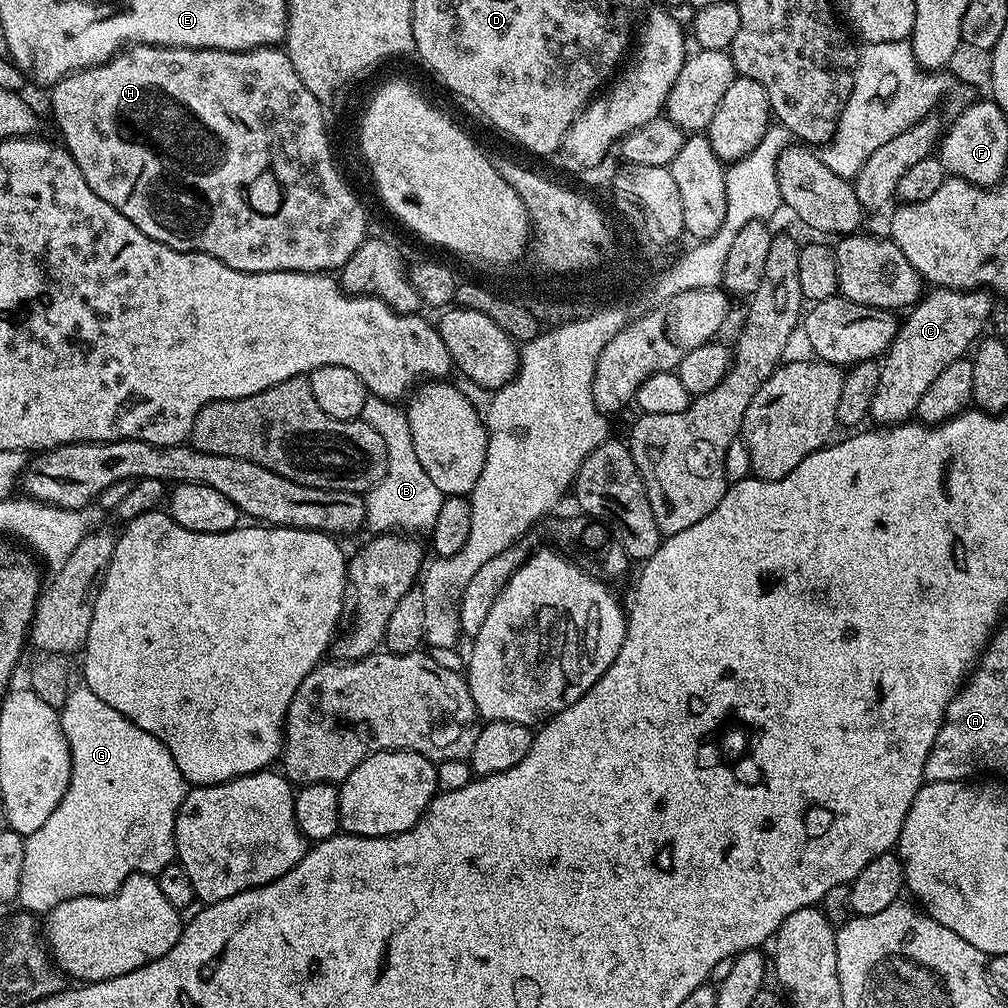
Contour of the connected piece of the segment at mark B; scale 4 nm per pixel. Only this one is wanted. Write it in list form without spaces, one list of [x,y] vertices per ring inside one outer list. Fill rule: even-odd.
[[[370,394],[360,416],[381,435],[387,454],[387,474],[382,478],[382,482],[369,489],[365,495],[365,523],[367,529],[371,529],[374,534],[386,534],[395,530],[429,531],[438,518],[439,507],[445,497],[418,462],[413,439],[410,437],[407,415],[397,408],[399,407],[393,401]]]

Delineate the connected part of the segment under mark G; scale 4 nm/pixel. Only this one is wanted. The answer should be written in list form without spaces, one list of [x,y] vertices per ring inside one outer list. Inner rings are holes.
[[[83,682],[77,684],[77,688],[76,685],[69,687],[66,702],[58,710],[60,714],[60,725],[66,734],[66,740],[70,746],[70,756],[72,758],[70,786],[66,790],[62,802],[58,802],[54,814],[50,814],[50,818],[46,818],[46,822],[42,822],[42,826],[38,826],[38,830],[34,830],[34,834],[26,837],[29,845],[44,844],[46,851],[53,852],[54,855],[60,856],[60,860],[53,862],[52,872],[48,872],[48,868],[44,864],[32,864],[31,855],[26,854],[22,858],[22,882],[18,886],[16,900],[21,909],[33,914],[47,914],[52,911],[54,906],[58,906],[70,898],[109,896],[111,892],[116,892],[122,886],[122,882],[126,882],[126,878],[137,874],[158,874],[166,865],[173,863],[176,854],[176,843],[174,842],[176,811],[182,806],[182,802],[186,798],[190,787],[188,781],[184,779],[182,770],[178,770],[178,762],[174,762],[170,750],[164,743],[158,738],[154,738],[154,734],[150,734],[146,730],[142,730],[134,722],[130,722],[130,718],[126,718],[118,710],[114,710],[114,706],[106,706],[106,702],[102,702],[102,698],[98,698],[98,694],[94,694],[94,690],[90,690],[87,684]]]

